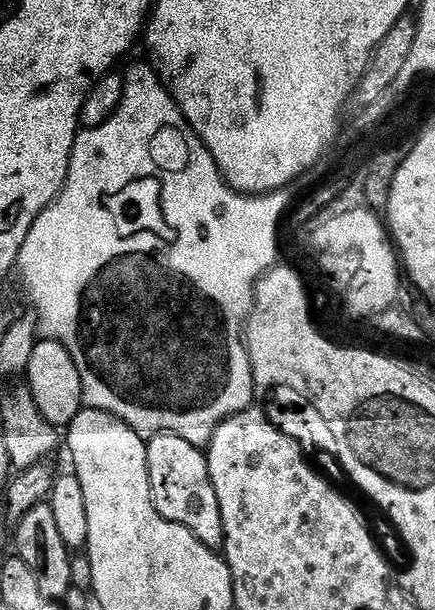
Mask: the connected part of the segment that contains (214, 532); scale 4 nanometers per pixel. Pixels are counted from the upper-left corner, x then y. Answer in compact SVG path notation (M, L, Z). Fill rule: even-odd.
M174 433L152 434L148 438L145 450L147 451L151 499L155 511L159 511L159 515L178 521L183 527L187 527L187 531L196 535L209 549L220 550L225 543L223 511L219 511L219 495L215 495L215 487L211 483L208 456L198 446L187 443L187 439Z

